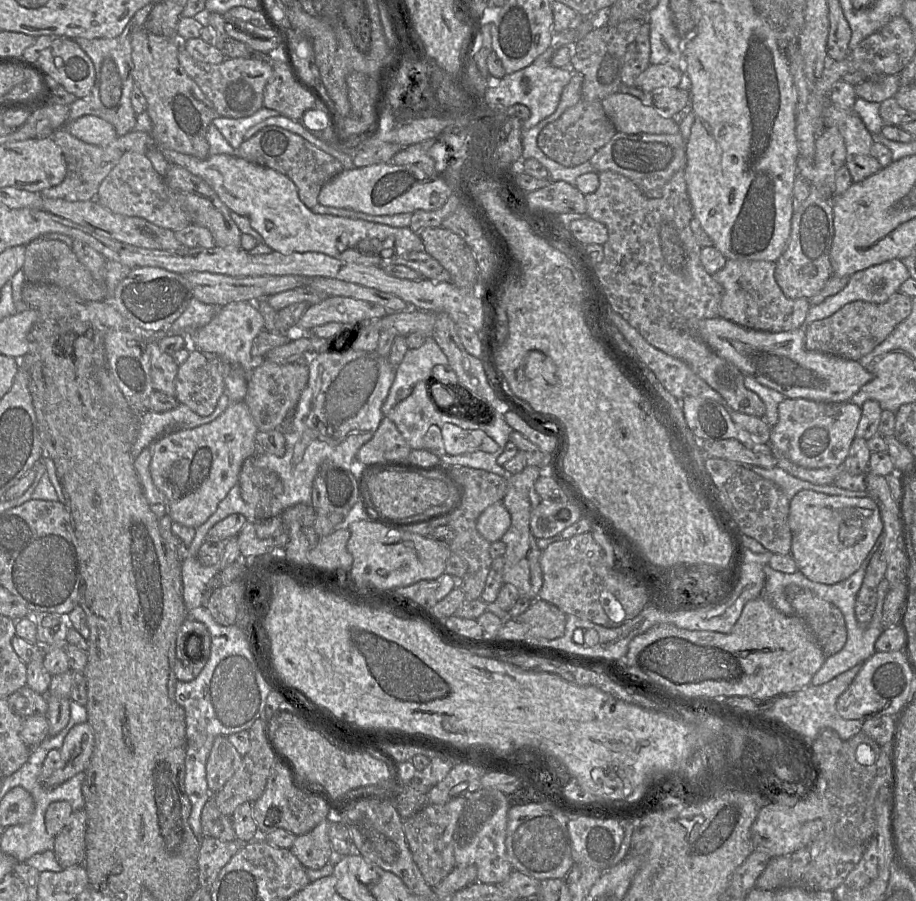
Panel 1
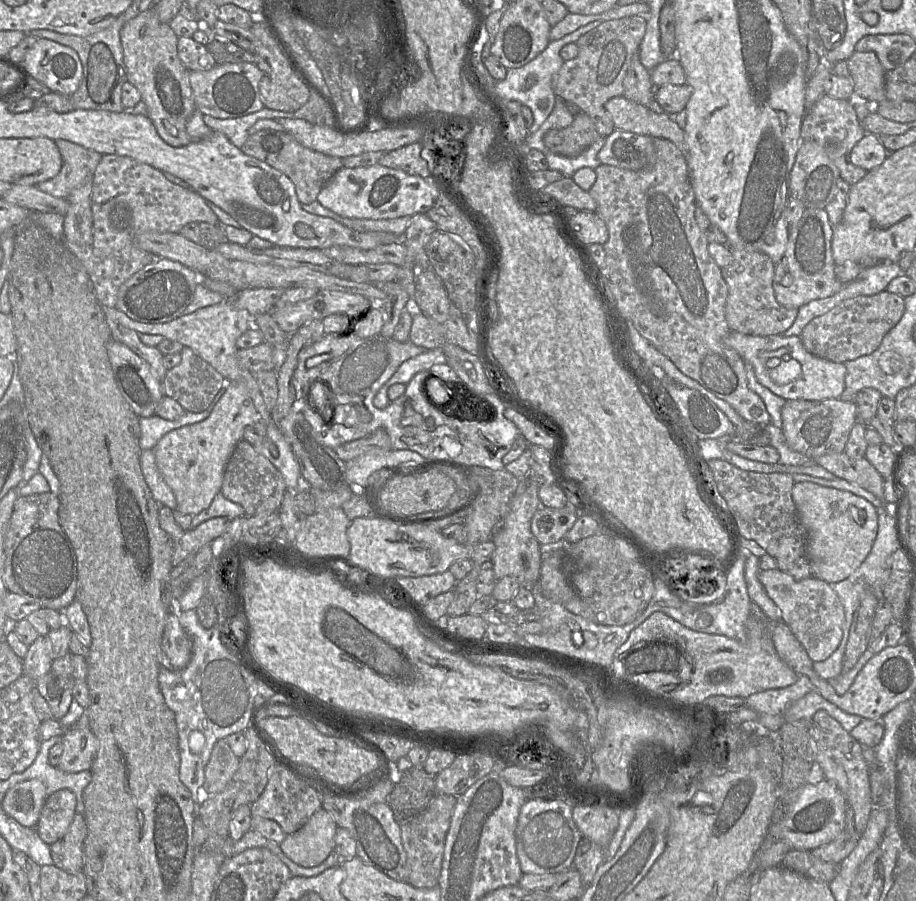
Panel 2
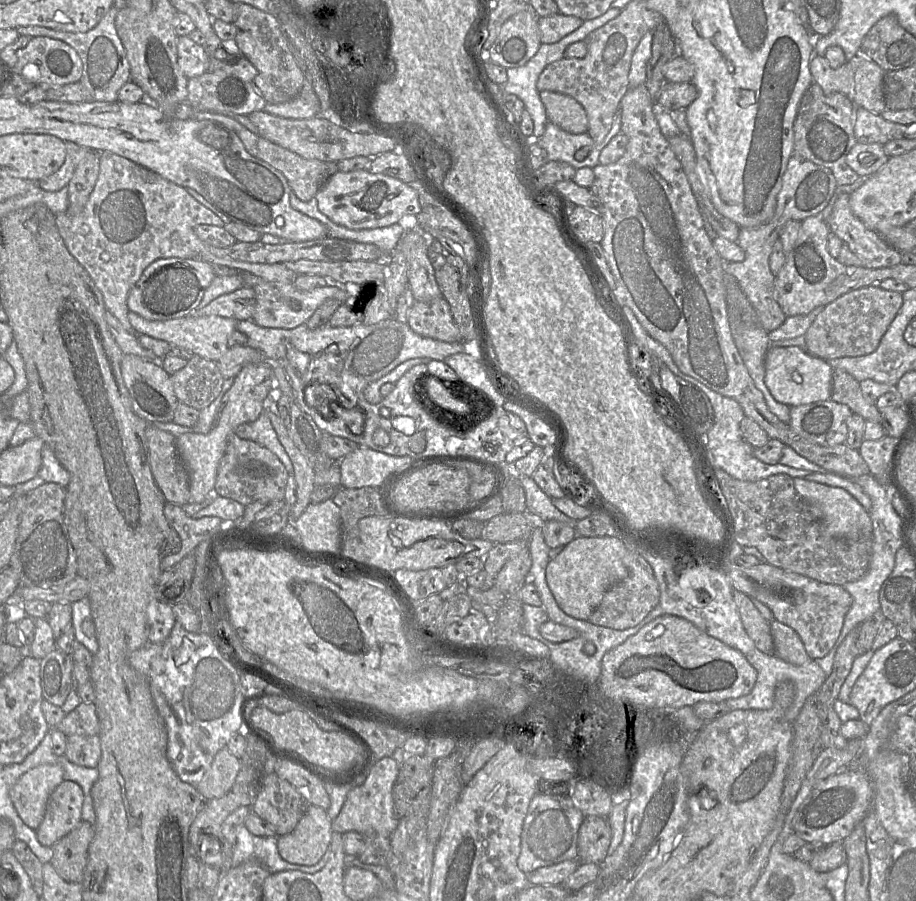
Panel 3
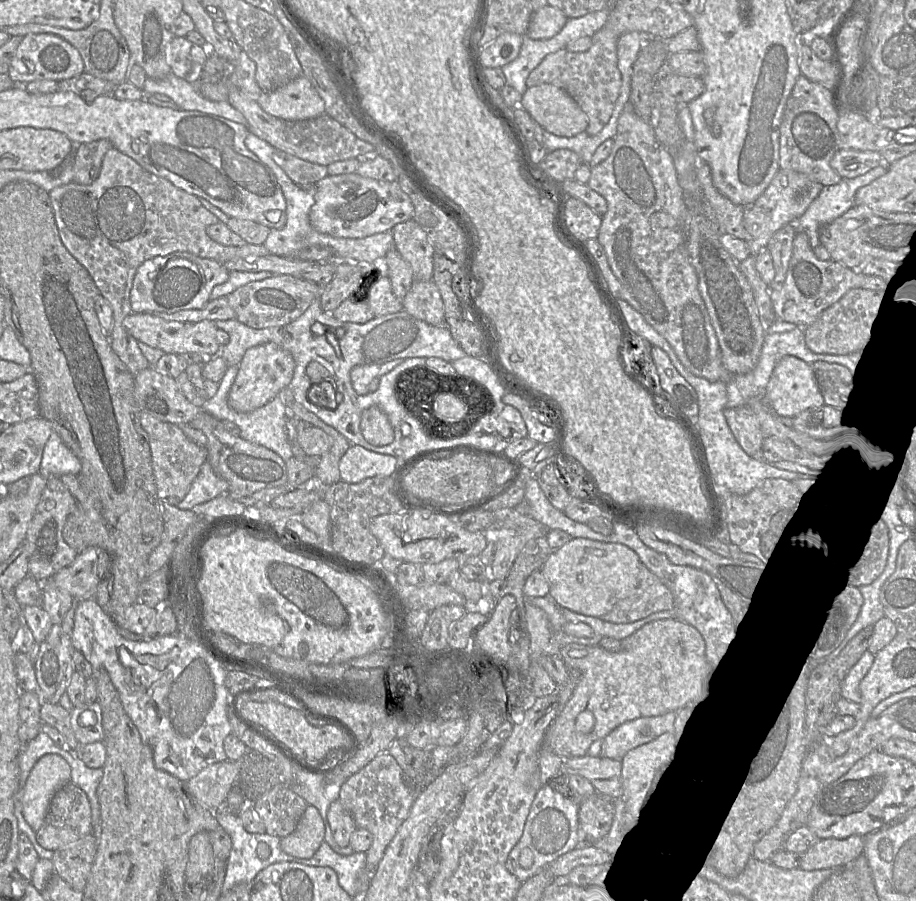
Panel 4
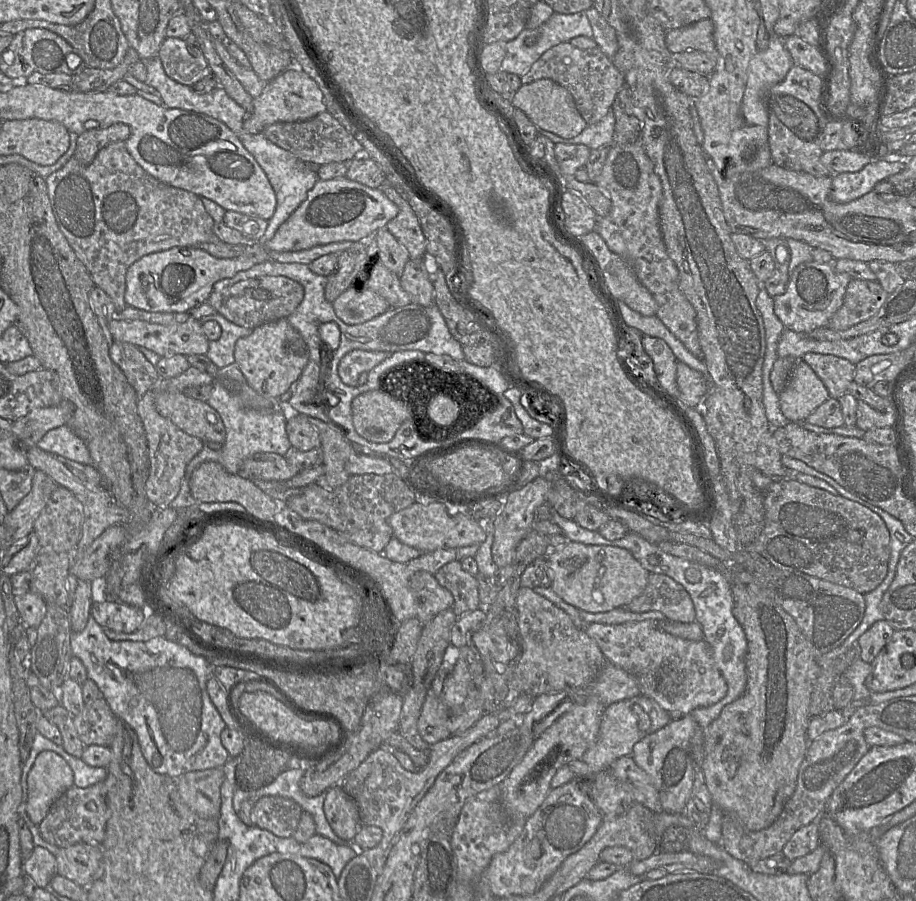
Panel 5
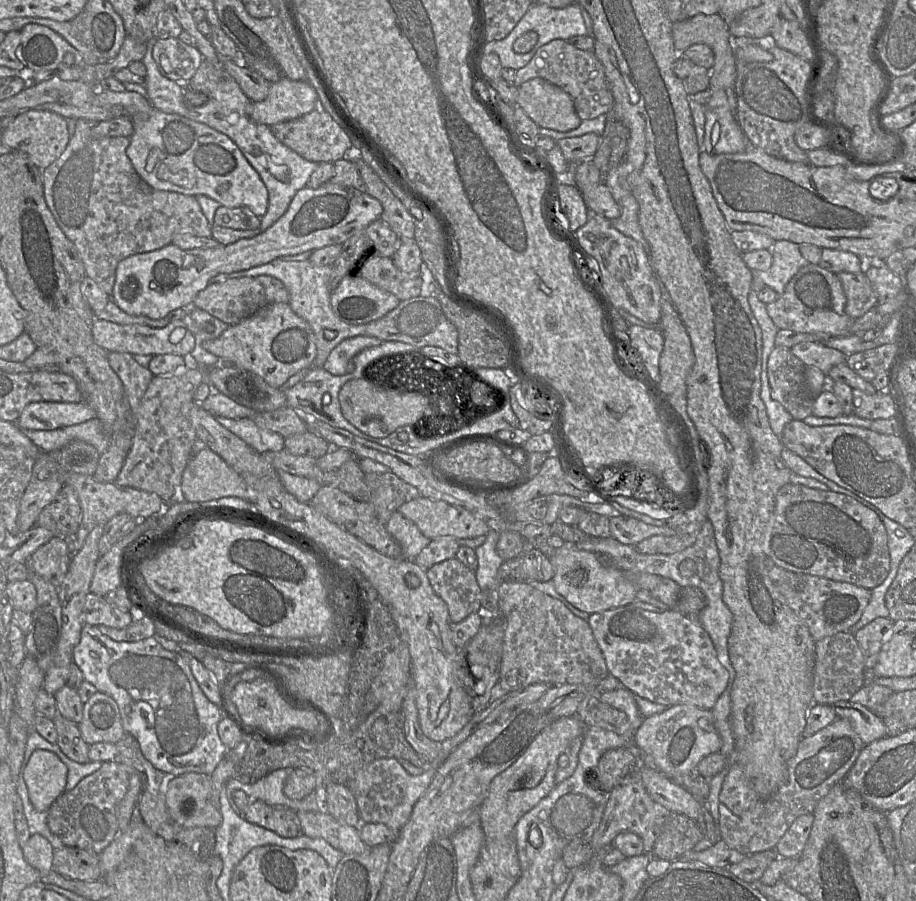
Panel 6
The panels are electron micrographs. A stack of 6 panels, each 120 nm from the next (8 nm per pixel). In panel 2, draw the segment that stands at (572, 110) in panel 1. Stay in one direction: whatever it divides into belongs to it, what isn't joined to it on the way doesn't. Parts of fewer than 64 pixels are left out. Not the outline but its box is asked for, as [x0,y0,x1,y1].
[543,111,600,158]

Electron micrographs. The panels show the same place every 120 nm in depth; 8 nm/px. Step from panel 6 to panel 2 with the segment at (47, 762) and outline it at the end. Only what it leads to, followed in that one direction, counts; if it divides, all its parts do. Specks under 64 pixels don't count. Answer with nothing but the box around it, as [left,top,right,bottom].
[2,779,46,828]

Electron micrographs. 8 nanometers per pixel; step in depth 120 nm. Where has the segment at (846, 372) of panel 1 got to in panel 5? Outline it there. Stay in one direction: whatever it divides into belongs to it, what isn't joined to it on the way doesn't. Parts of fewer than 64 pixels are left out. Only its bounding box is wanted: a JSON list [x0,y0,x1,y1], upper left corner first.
[778,360,829,423]

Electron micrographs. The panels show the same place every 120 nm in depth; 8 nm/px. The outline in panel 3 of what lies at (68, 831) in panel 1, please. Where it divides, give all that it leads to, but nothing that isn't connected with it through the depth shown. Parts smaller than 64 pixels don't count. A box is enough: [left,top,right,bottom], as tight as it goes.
[49,821,94,883]

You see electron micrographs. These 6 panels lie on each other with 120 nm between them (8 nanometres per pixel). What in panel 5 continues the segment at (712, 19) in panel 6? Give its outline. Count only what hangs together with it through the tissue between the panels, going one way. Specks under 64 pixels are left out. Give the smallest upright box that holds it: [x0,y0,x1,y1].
[666,18,718,62]

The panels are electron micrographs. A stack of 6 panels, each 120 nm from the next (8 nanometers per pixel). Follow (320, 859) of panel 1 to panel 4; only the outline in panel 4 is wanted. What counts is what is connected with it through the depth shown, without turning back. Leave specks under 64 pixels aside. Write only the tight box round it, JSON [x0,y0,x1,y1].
[281,805,325,858]

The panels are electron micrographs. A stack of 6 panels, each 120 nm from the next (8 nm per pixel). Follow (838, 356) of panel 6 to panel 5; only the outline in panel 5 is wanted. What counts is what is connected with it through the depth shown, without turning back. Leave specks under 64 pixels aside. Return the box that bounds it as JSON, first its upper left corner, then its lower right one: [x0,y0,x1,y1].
[802,353,855,399]

